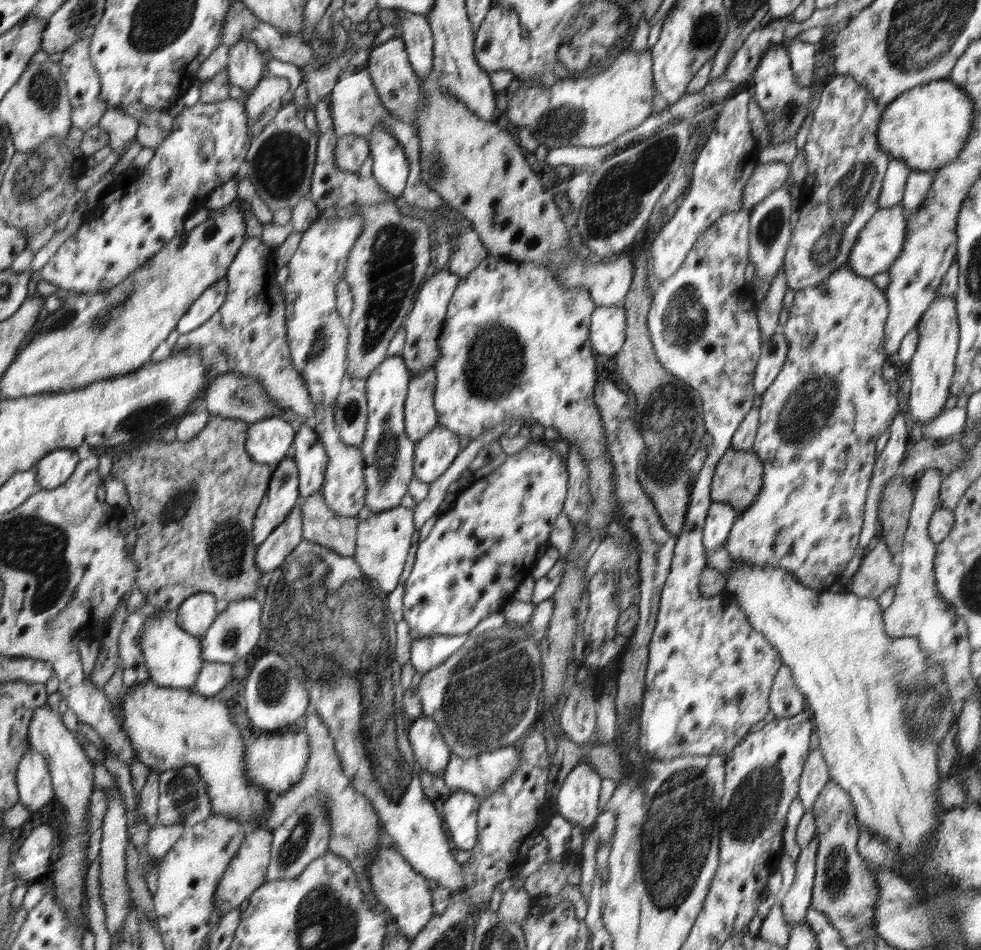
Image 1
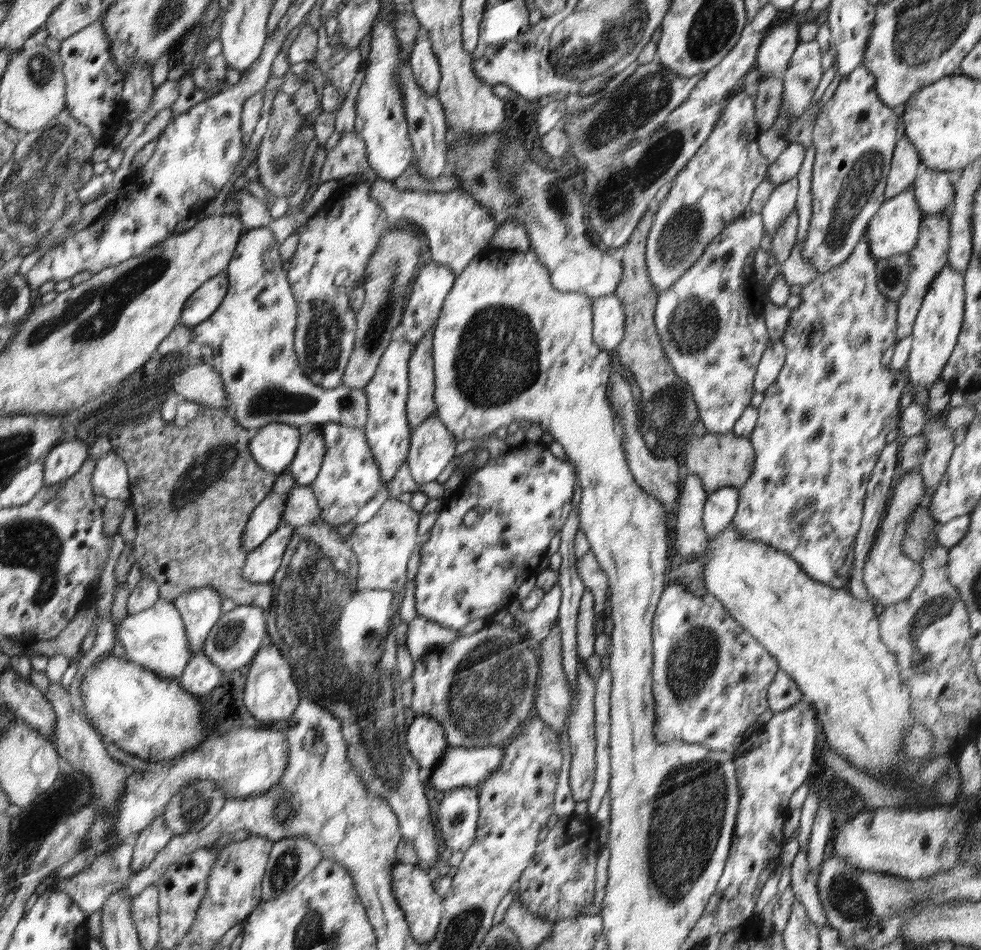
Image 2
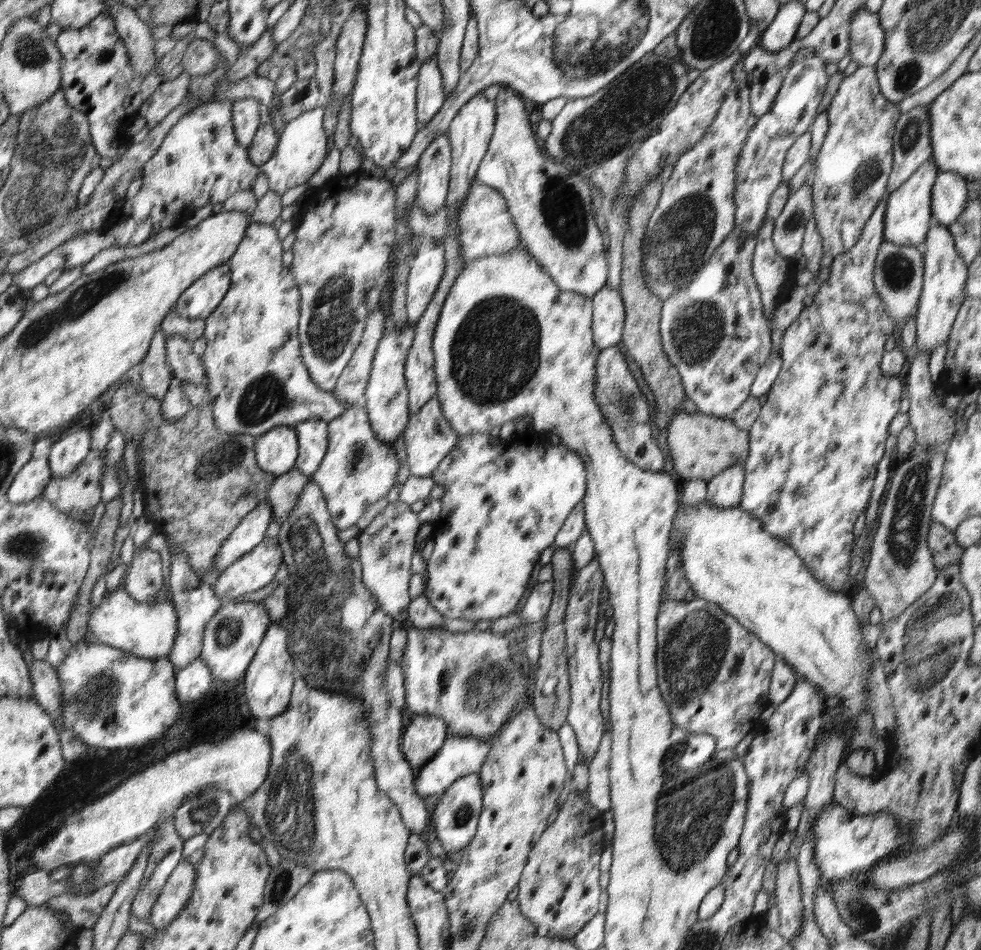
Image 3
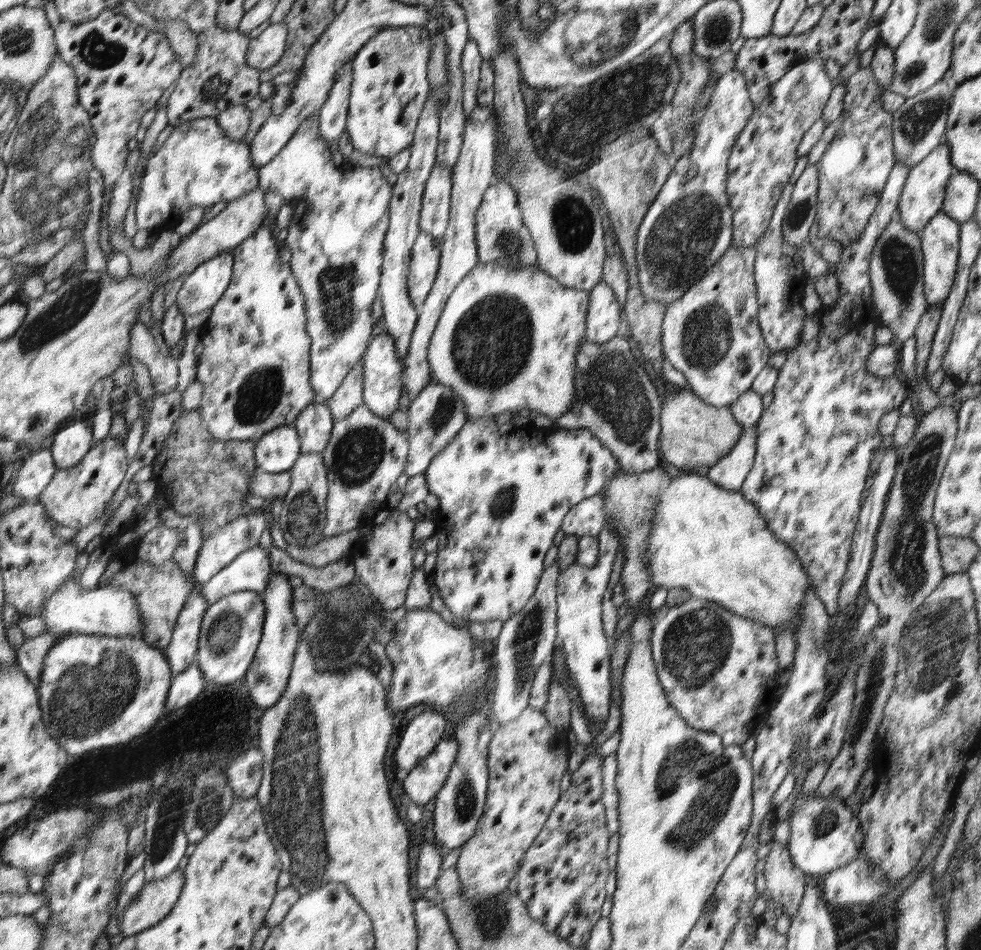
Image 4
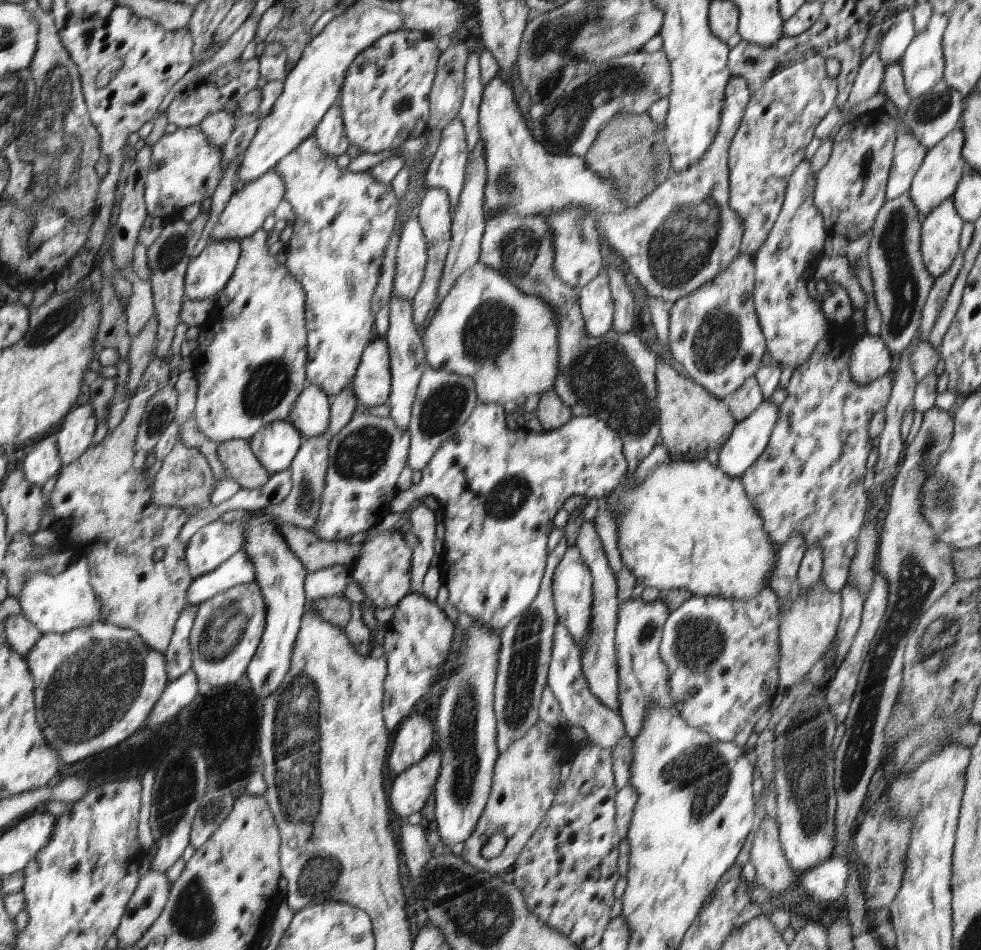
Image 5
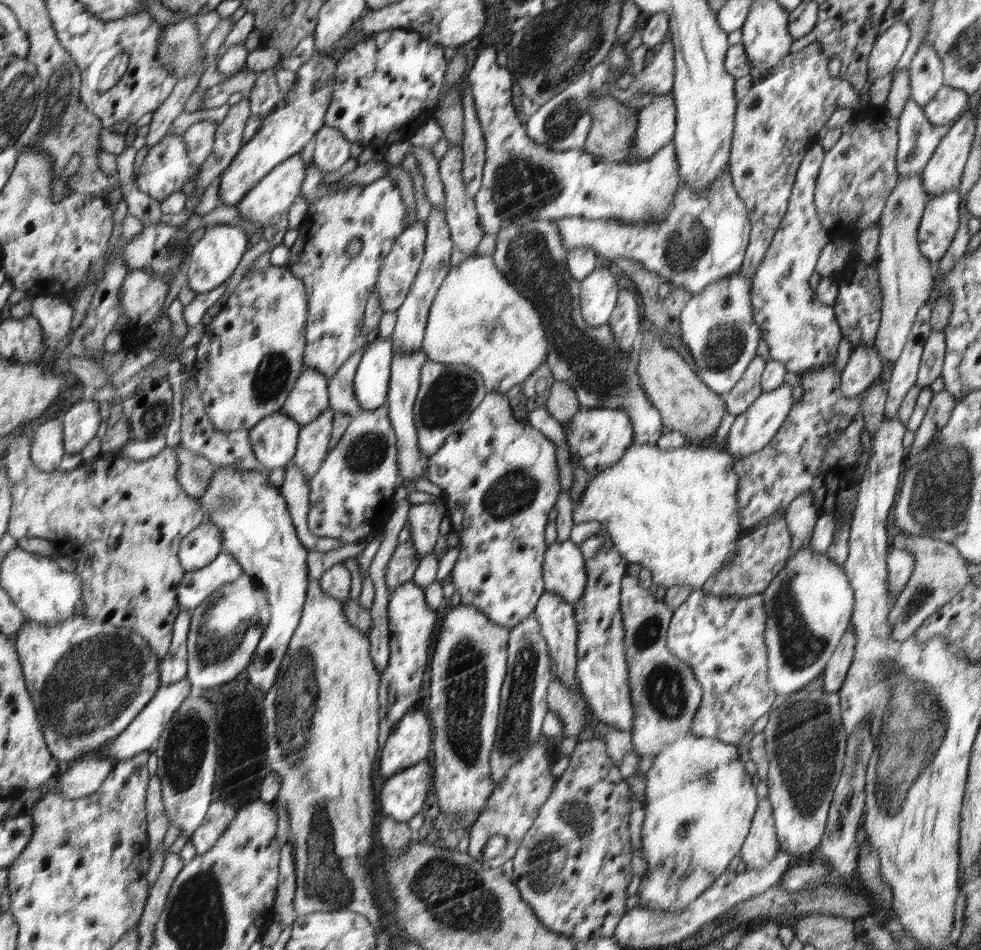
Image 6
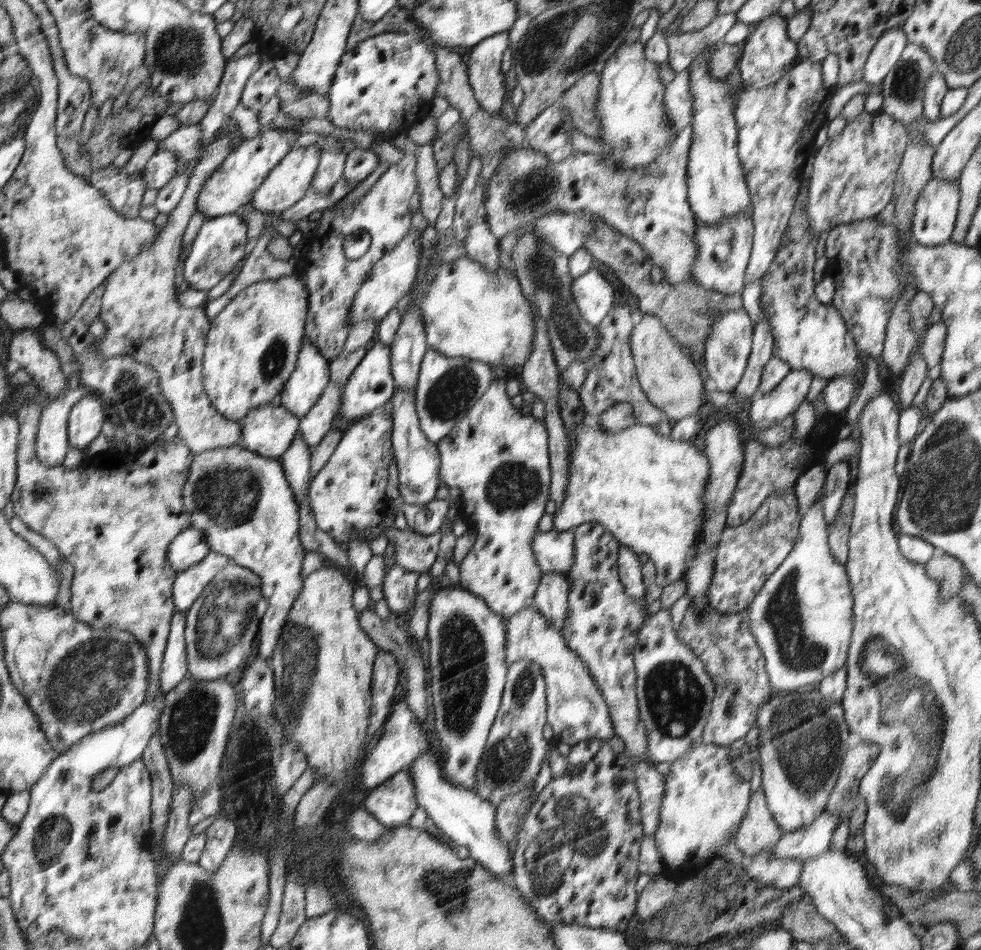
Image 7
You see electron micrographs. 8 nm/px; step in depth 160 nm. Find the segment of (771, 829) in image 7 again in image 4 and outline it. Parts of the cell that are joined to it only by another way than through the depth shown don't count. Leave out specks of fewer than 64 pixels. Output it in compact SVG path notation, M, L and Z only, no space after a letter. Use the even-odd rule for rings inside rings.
M774 839L770 843L772 849L762 871L766 878L766 890L772 901L782 904L783 913L793 917L807 887L805 873L793 863L784 843L776 843Z

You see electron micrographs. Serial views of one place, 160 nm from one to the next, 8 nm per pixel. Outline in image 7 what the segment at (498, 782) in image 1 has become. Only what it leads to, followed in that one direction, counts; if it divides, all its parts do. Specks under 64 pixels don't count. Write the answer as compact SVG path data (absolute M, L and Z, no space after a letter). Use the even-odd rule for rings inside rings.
M401 770L370 791L364 808L392 829L407 825L418 806L412 775Z

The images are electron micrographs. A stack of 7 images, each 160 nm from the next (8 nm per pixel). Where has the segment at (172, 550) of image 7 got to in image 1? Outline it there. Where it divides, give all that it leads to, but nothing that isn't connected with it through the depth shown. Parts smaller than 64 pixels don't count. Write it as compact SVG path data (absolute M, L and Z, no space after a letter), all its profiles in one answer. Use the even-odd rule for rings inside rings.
M292 455L274 466L270 488L255 516L252 542L258 547L299 503L299 469Z

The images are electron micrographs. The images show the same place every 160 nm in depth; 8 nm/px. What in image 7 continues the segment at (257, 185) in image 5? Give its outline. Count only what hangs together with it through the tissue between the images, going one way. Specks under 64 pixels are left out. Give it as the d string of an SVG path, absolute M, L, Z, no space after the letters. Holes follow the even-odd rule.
M316 144L307 148L292 148L291 152L271 170L263 184L255 190L255 198L252 198L254 210L261 213L280 214L300 202L311 189L311 182L315 178L322 152L322 148Z

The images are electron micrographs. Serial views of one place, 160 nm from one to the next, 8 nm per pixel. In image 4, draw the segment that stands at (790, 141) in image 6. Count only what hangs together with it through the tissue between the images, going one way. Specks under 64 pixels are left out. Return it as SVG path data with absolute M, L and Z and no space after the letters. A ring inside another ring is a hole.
M808 62L796 63L795 66L792 66L788 70L788 73L784 74L784 77L780 78L774 87L772 87L766 99L762 101L760 107L754 107L753 113L750 115L748 119L748 123L746 123L746 127L742 130L742 133L738 136L737 142L734 143L732 147L730 156L728 157L728 180L727 180L727 189L726 194L729 200L730 209L733 211L733 219L732 219L732 228L733 228L733 244L734 247L749 247L755 244L755 242L764 234L766 227L769 225L771 216L773 215L774 208L778 203L779 197L781 196L782 190L785 185L789 182L791 178L791 174L795 168L796 162L798 160L797 148L800 142L802 142L802 138L804 134L808 132L810 126L817 122L821 118L822 111L825 106L830 102L831 92L834 88L833 81L828 79L828 76L824 74L824 72L814 72L814 70L810 70L808 68Z

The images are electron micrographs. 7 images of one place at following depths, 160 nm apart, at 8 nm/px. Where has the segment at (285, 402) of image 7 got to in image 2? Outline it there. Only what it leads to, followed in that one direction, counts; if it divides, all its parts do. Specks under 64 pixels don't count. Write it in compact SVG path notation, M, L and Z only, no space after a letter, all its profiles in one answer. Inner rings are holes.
M321 425L299 427L300 441L295 460L291 462L289 472L300 486L310 486L318 476L325 453L325 440Z

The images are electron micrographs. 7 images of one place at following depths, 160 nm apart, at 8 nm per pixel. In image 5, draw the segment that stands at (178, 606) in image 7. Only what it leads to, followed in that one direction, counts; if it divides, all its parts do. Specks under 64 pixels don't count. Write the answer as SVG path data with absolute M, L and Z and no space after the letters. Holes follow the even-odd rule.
M240 551L225 561L218 569L210 573L193 578L192 585L188 587L188 606L199 606L209 598L245 583L255 582L256 572L254 564L248 555Z

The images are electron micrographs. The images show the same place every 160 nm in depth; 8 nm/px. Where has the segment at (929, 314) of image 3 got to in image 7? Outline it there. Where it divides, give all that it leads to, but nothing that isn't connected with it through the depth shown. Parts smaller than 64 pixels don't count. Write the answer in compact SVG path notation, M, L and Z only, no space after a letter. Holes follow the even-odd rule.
M932 177L924 187L924 191L920 193L920 197L916 199L916 205L912 211L910 238L924 246L936 246L949 240L955 227L960 196L957 180Z

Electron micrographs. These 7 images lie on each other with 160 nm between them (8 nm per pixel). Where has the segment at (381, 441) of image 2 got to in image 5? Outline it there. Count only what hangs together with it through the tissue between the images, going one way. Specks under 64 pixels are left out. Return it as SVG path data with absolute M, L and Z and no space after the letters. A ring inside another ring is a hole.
M374 336L351 382L358 403L372 407L386 404L391 396L391 376L390 344L384 336Z

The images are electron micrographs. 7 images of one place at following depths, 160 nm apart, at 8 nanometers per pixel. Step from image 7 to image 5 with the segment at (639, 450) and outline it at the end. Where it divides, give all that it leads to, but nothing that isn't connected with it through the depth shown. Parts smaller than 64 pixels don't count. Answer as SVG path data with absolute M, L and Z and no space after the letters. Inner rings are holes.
M683 457L670 458L657 466L656 470L648 478L643 478L640 484L633 484L633 480L631 480L634 471L627 470L615 492L606 496L605 499L607 500L607 507L611 510L613 519L617 524L617 550L620 552L623 567L631 571L638 579L640 578L643 586L657 588L660 591L684 588L696 596L708 596L711 594L712 596L723 596L724 598L744 598L744 601L756 596L762 589L768 588L770 575L772 575L774 565L776 565L774 548L770 546L770 539L763 529L763 520L760 518L756 507L747 497L740 477L728 476L720 470L717 464L710 463L706 457L694 458L693 460L687 460L687 458L684 459Z

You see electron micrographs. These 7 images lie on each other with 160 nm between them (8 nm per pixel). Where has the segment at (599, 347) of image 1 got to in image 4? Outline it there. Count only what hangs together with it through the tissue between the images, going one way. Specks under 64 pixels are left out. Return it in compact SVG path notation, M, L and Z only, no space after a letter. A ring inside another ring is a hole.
M600 282L589 291L586 340L602 345L624 332L623 311L615 291Z

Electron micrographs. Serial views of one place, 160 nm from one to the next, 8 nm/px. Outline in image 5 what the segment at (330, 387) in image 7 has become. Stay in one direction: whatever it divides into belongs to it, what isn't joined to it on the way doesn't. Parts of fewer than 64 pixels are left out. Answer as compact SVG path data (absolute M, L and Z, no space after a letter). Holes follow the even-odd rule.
M319 434L318 436L311 436L305 438L296 453L295 460L290 466L292 488L289 495L278 503L276 508L268 510L273 518L278 518L282 522L295 524L300 528L312 531L319 518L319 510L323 496L324 485L327 478L327 468L329 467L328 453L330 452L330 436L326 434Z

